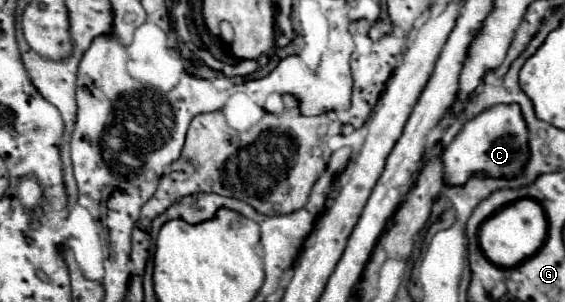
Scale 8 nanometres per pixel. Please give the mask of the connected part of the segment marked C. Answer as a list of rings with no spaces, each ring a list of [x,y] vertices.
[[[517,103],[509,105],[493,105],[473,119],[465,121],[461,131],[453,137],[449,145],[445,145],[441,153],[443,161],[443,183],[449,187],[465,185],[475,173],[493,179],[515,179],[523,175],[525,165],[531,157],[529,151],[529,129],[523,119],[521,107]]]

